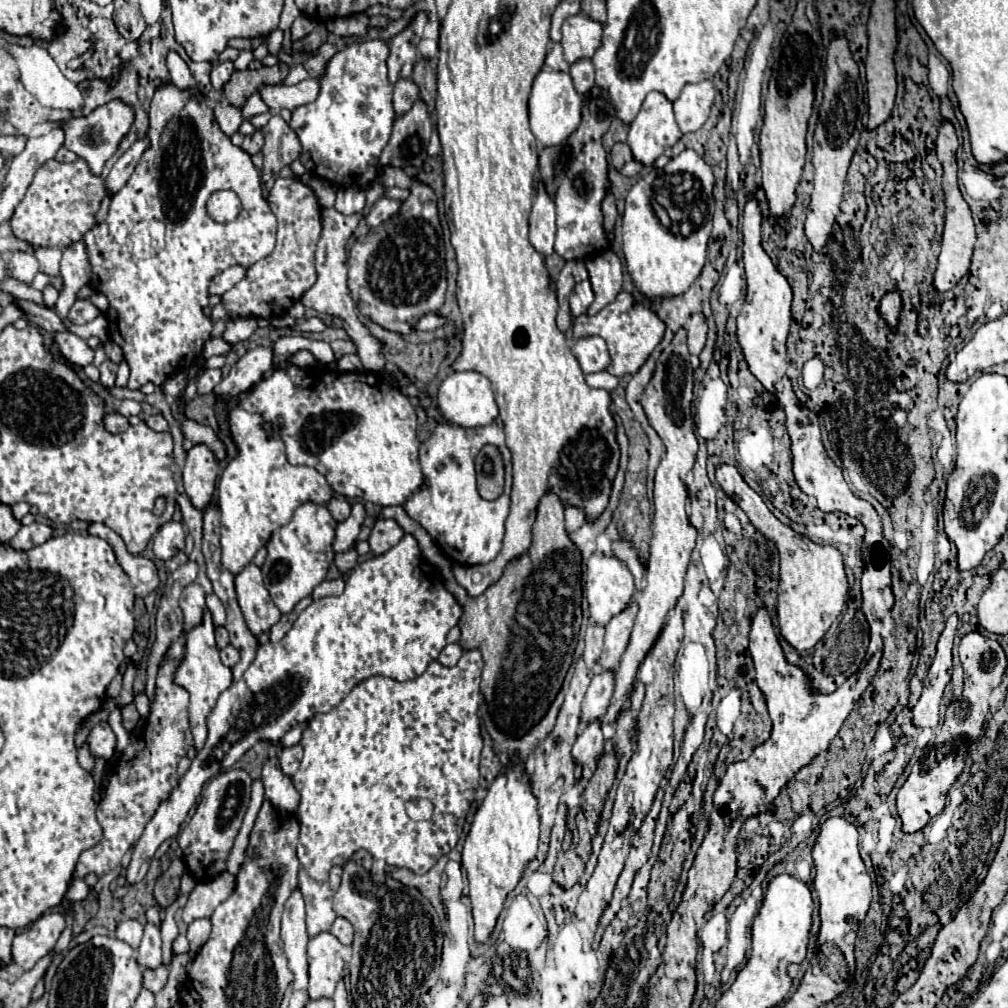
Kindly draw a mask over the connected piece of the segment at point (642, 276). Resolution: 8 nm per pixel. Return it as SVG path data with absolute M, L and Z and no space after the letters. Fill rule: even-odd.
M685 149L663 171L641 177L625 197L623 253L627 271L637 289L647 297L685 293L703 269L707 241L713 227L715 175L695 151Z

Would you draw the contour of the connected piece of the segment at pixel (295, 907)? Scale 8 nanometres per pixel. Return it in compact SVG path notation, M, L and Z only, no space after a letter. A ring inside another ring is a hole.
M299 889L291 893L285 903L283 921L281 921L281 939L285 943L285 955L289 969L295 973L293 987L307 991L307 955L305 945L309 941L305 927L305 903Z

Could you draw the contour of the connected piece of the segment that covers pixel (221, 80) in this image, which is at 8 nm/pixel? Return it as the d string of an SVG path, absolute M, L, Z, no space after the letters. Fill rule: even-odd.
M231 61L213 63L213 71L211 71L211 83L213 83L213 87L215 89L221 89L229 81L229 77L231 77L233 71L235 69L233 69L233 63Z

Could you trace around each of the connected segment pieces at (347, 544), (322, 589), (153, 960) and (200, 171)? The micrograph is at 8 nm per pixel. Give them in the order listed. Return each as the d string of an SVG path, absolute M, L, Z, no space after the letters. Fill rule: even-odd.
M353 503L351 517L337 525L335 543L333 543L335 553L341 553L341 551L347 551L347 549L353 547L353 543L355 543L355 539L359 535L359 529L361 529L363 519L365 519L365 507L361 503Z
M335 579L335 581L323 581L321 585L315 587L313 591L313 601L319 601L323 597L329 597L329 595L341 595L343 593L343 587L345 587L345 581L343 579Z
M145 923L143 941L137 949L137 963L149 969L161 965L161 935L159 935L159 927L153 923Z
M171 83L161 85L151 101L151 125L147 135L151 147L143 153L135 173L125 187L113 195L107 217L83 237L89 263L99 281L97 289L109 301L105 314L109 330L121 334L111 335L111 339L123 349L123 357L131 369L127 389L139 389L149 381L159 387L175 371L189 369L195 363L213 329L211 319L205 315L211 279L231 265L251 267L267 257L275 249L277 233L277 219L261 195L261 177L251 155L235 147L231 139L219 131L213 111L205 105L199 91L179 91ZM219 189L235 191L243 203L239 217L223 225L207 217L205 211L207 199Z

